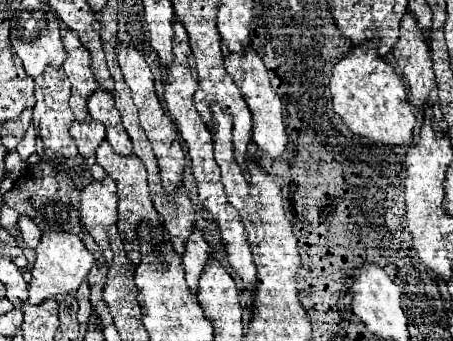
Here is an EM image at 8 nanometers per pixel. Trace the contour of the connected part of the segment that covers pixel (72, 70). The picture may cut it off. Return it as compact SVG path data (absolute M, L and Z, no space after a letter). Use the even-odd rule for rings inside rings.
M67 29L63 33L63 45L69 55L63 63L65 75L71 81L69 105L77 117L77 121L85 121L89 115L87 99L89 99L89 95L93 95L95 89L99 89L99 85L91 73L91 57L89 57L89 51L81 45L77 33L71 29Z

